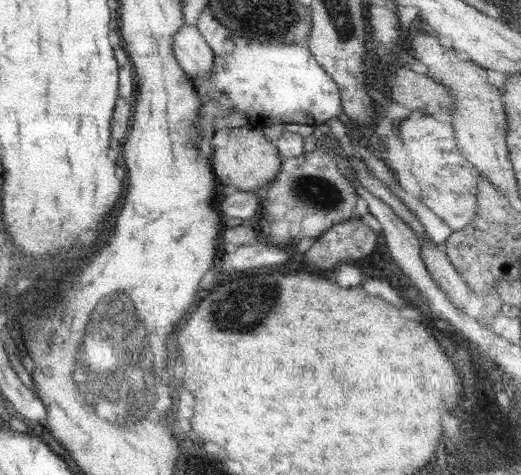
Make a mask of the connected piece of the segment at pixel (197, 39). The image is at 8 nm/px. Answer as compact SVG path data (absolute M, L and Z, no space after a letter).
M184 24L174 34L171 51L194 83L209 78L209 71L214 65L214 52L196 26Z

